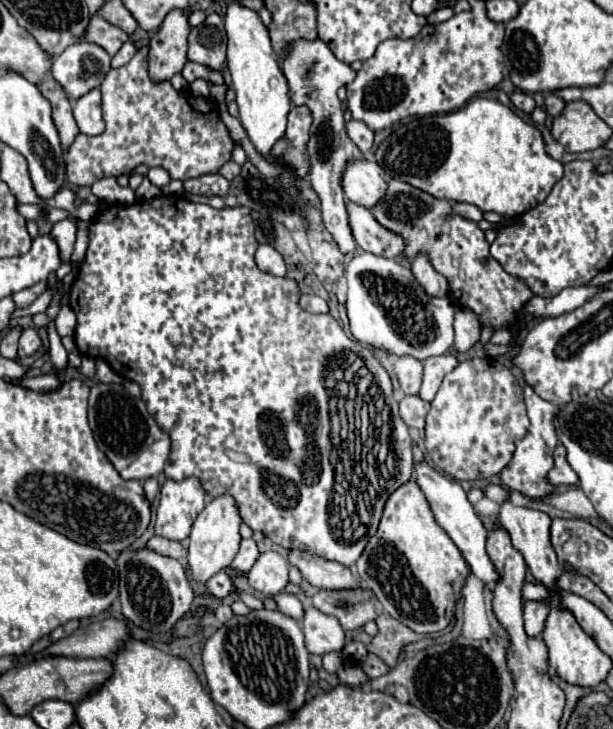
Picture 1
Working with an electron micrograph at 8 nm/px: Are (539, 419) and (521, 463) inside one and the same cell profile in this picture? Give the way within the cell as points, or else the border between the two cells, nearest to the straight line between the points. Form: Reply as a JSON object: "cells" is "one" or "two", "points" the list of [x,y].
{"cells":"one","points":[[532,453]]}

